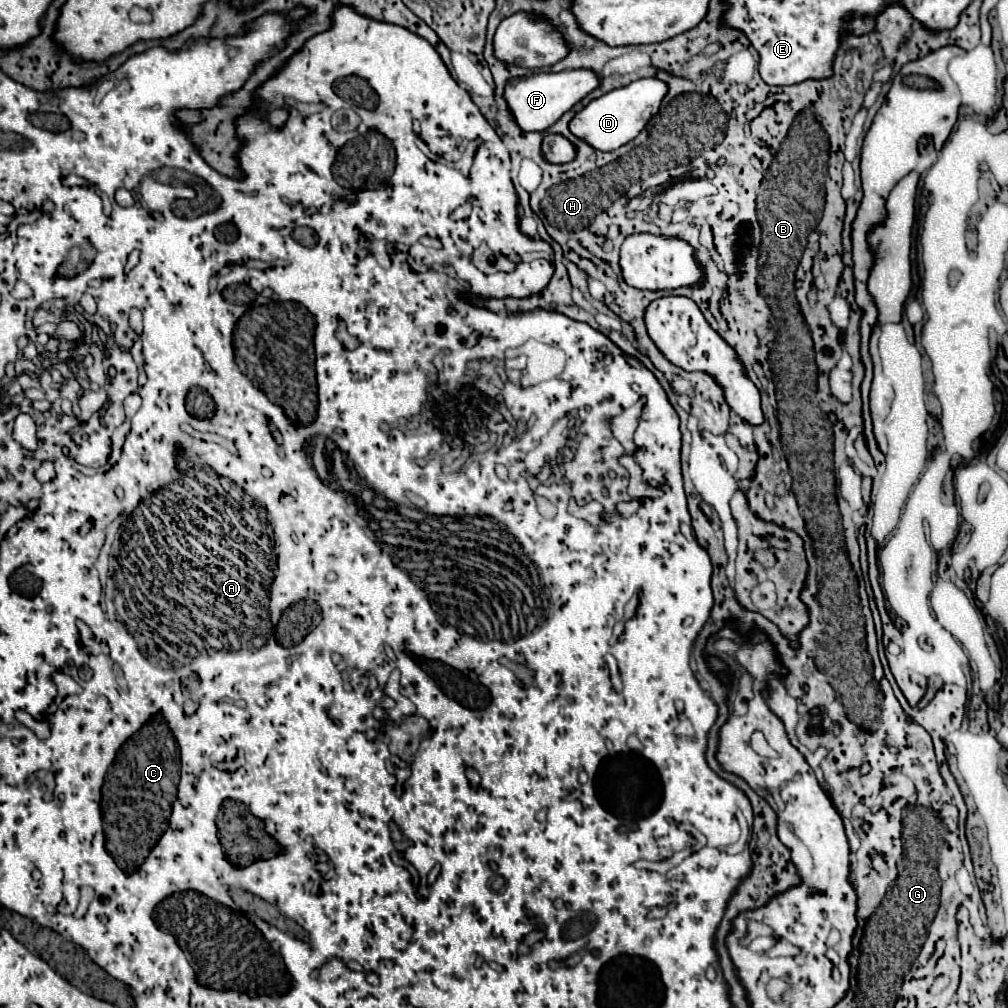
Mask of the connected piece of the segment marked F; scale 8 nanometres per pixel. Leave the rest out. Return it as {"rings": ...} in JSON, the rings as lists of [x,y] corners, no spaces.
{"rings":[[[573,69],[561,73],[535,73],[527,77],[515,77],[507,81],[503,99],[511,117],[523,131],[547,131],[565,111],[579,103],[587,93],[599,85],[599,79],[589,69]]]}

